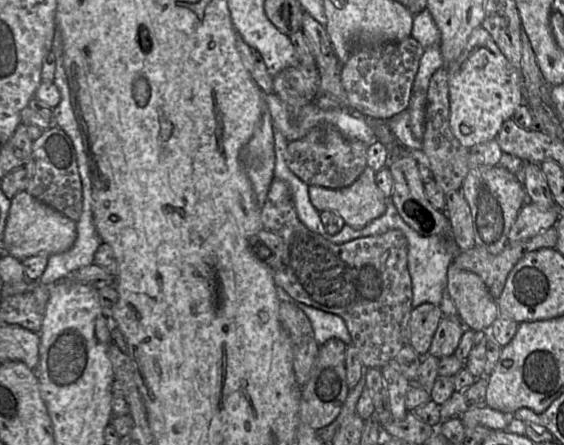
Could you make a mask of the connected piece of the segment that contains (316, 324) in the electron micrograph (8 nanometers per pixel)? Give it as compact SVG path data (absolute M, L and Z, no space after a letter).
M298 303L298 306L309 319L318 345L322 345L330 338L338 338L346 345L352 343L347 326L340 316L302 303Z

